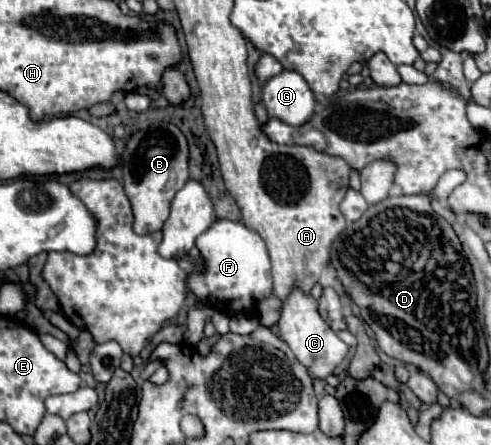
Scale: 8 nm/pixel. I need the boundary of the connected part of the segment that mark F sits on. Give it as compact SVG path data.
M218 219L214 221L208 231L204 231L198 239L196 239L196 247L200 251L200 255L206 261L206 271L200 275L192 275L188 279L188 287L190 291L196 295L196 299L224 311L224 307L228 309L228 313L234 311L242 311L242 309L250 309L254 301L258 301L264 295L272 293L272 275L270 275L270 257L268 257L268 249L264 239L248 229L242 221L230 221L230 219Z

